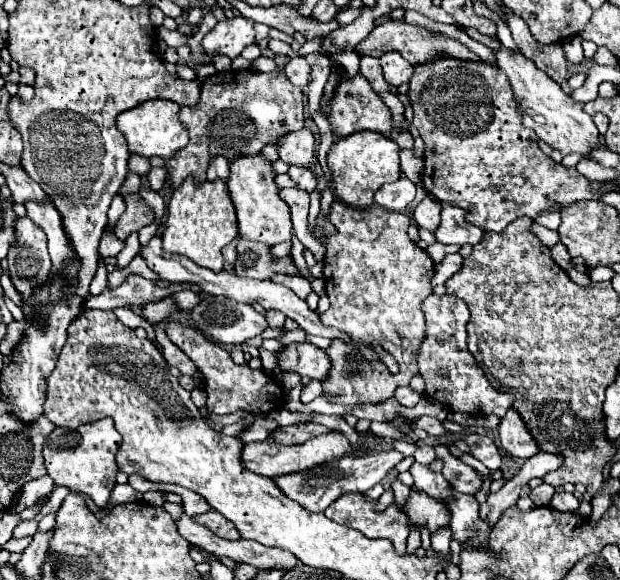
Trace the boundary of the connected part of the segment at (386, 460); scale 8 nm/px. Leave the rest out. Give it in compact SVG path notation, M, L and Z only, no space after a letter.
M387 450L387 452L379 452L379 454L365 454L365 456L359 456L359 458L345 456L341 460L325 462L325 464L319 464L319 466L303 470L303 472L291 472L291 474L283 474L283 476L275 476L273 482L279 486L279 490L287 498L299 502L309 512L323 512L341 494L365 492L365 490L373 488L403 458L405 456L397 450Z

